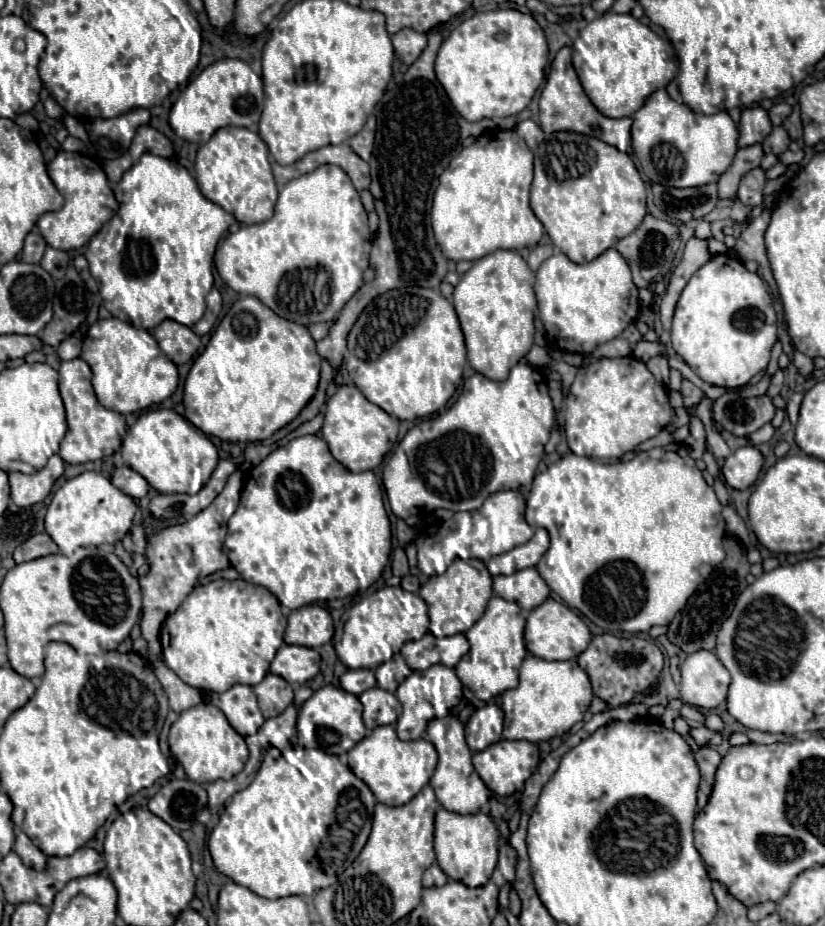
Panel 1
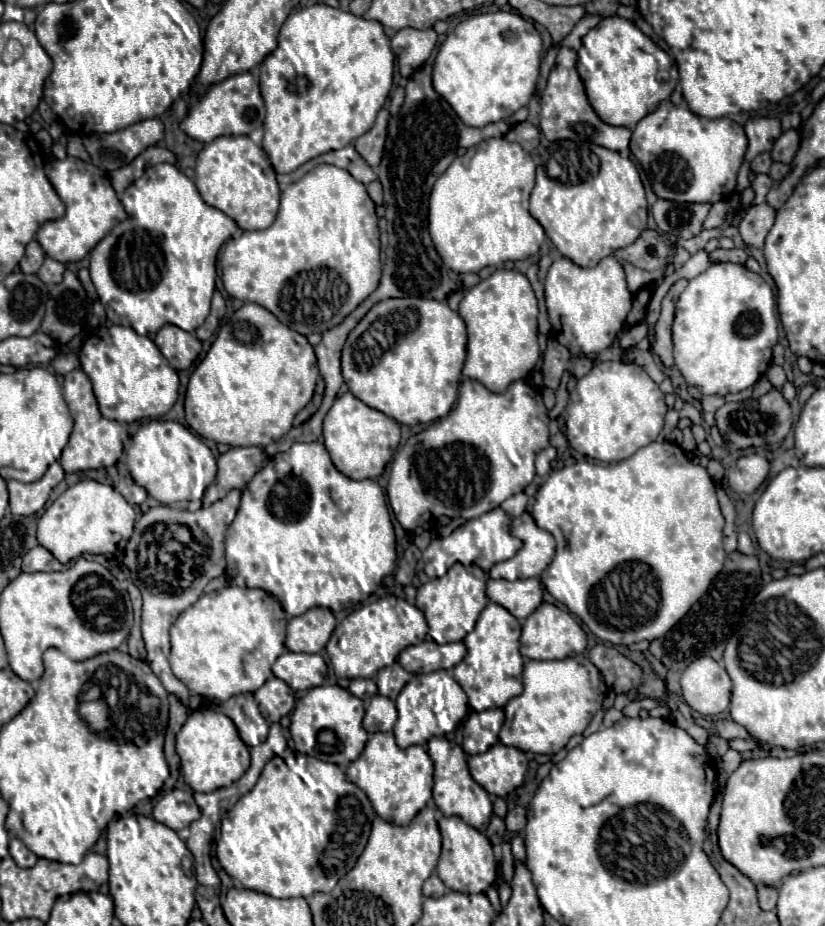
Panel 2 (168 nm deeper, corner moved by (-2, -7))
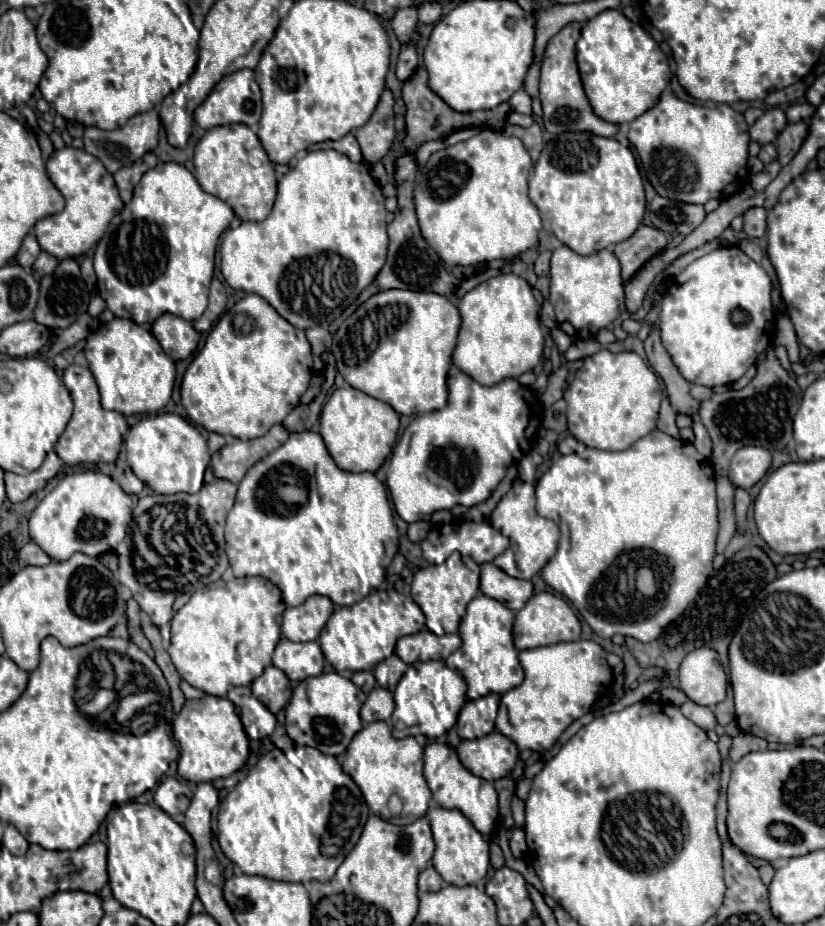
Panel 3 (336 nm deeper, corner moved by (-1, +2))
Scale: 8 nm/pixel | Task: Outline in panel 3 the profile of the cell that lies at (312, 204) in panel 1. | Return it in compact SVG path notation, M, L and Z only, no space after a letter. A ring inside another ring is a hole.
M317 150L317 152L307 152L297 164L295 168L291 168L283 180L279 182L279 190L277 190L277 200L275 206L271 210L271 214L263 220L263 222L247 222L242 221L236 228L227 228L218 242L217 252L221 256L220 271L223 275L225 283L229 284L235 290L243 290L243 292L253 292L259 294L261 298L265 298L277 312L279 316L283 316L287 322L291 322L295 328L307 330L313 326L325 326L331 324L333 320L337 320L341 316L341 312L375 280L375 276L379 274L379 270L385 264L385 256L387 256L387 222L385 222L387 210L385 210L385 196L379 188L379 184L373 180L371 176L371 166L367 162L351 162L347 156L343 156L341 152L335 150Z

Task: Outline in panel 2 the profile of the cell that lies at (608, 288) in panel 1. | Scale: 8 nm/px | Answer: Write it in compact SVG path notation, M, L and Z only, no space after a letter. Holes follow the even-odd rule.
M566 257L556 259L544 279L544 297L552 331L572 355L590 355L608 349L632 309L632 293L628 291L624 269L614 257L602 259L592 269L582 269Z

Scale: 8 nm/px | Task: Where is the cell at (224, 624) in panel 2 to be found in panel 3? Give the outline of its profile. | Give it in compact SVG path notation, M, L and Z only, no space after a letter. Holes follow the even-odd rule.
M261 576L251 578L222 579L197 590L189 602L171 620L171 646L169 656L183 680L211 696L227 696L231 686L249 686L255 676L261 676L265 666L271 664L273 650L281 640L281 616L285 604L281 590Z

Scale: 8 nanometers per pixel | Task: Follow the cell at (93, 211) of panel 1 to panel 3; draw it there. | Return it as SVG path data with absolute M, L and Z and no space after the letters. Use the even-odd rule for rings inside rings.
M73 146L55 150L51 154L51 158L47 160L47 174L49 174L49 180L63 194L65 210L61 214L43 218L35 224L37 242L45 252L55 256L57 260L83 256L103 238L107 224L123 208L115 180L103 168L103 164L95 160L95 156L87 154L85 150L77 150Z

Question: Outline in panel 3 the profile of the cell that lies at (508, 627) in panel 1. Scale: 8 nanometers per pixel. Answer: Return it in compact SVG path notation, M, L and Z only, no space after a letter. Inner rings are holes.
M479 594L467 604L467 612L459 626L459 636L463 640L459 648L459 656L455 658L451 654L445 660L445 664L449 668L455 668L455 672L459 672L465 678L467 696L471 700L477 700L479 696L487 696L491 692L503 694L523 682L523 668L519 664L517 658L519 652L513 644L513 634L511 634L513 620L515 614L503 604L499 604L497 600L491 600L489 596Z

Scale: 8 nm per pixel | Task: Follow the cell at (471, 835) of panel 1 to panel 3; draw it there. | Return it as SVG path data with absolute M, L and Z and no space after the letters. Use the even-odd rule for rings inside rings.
M441 806L429 810L427 820L435 840L433 866L441 878L453 886L469 886L483 880L489 870L489 842L473 828L473 824L459 810L447 810Z

